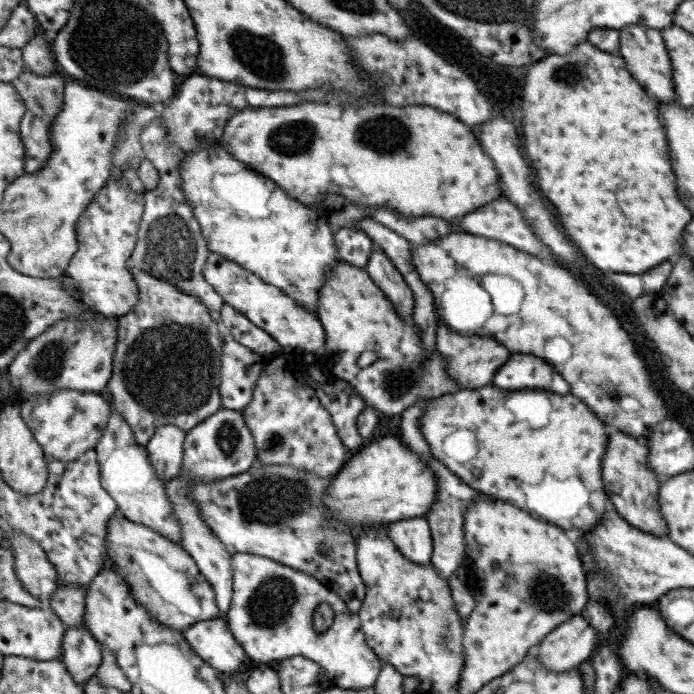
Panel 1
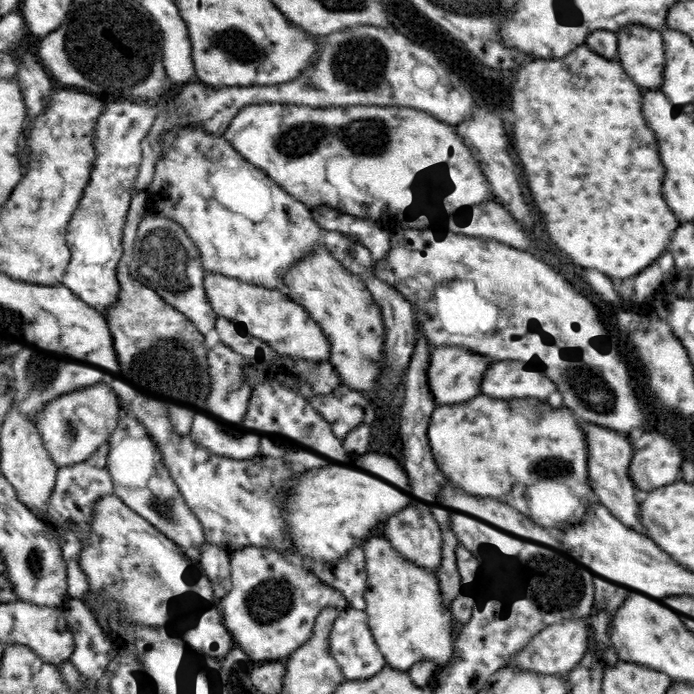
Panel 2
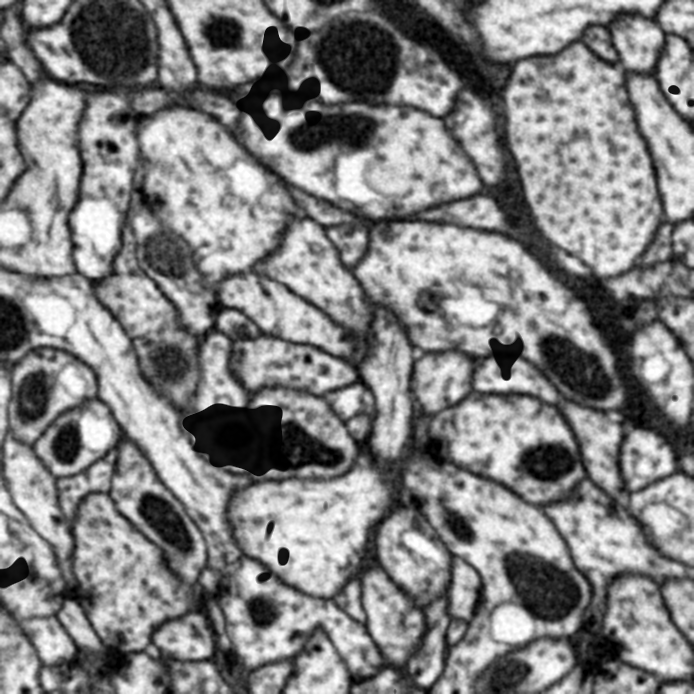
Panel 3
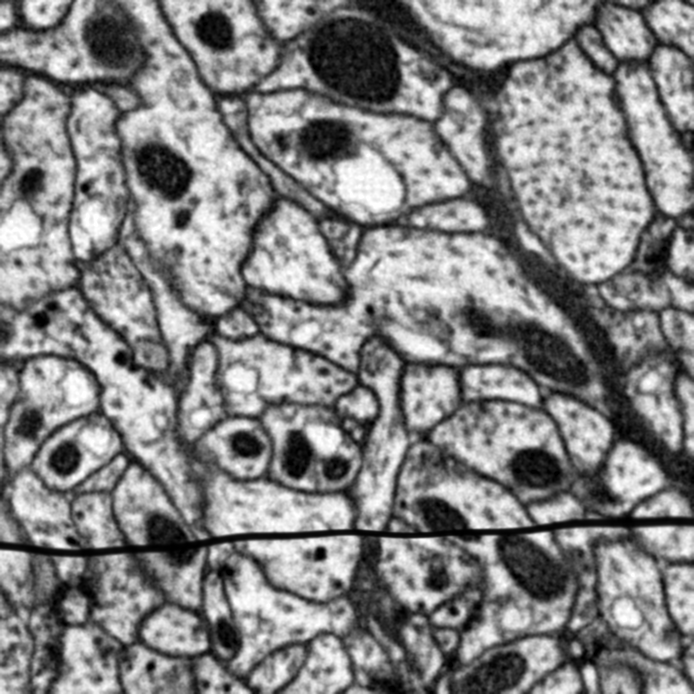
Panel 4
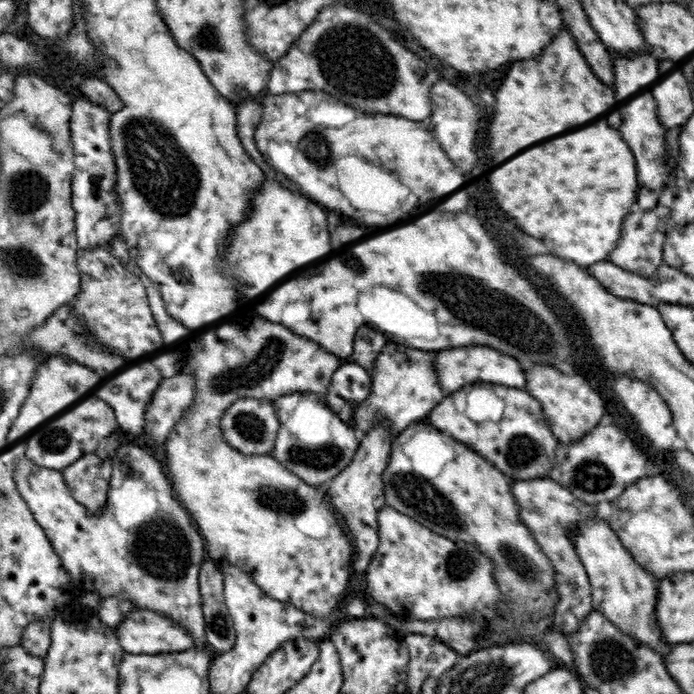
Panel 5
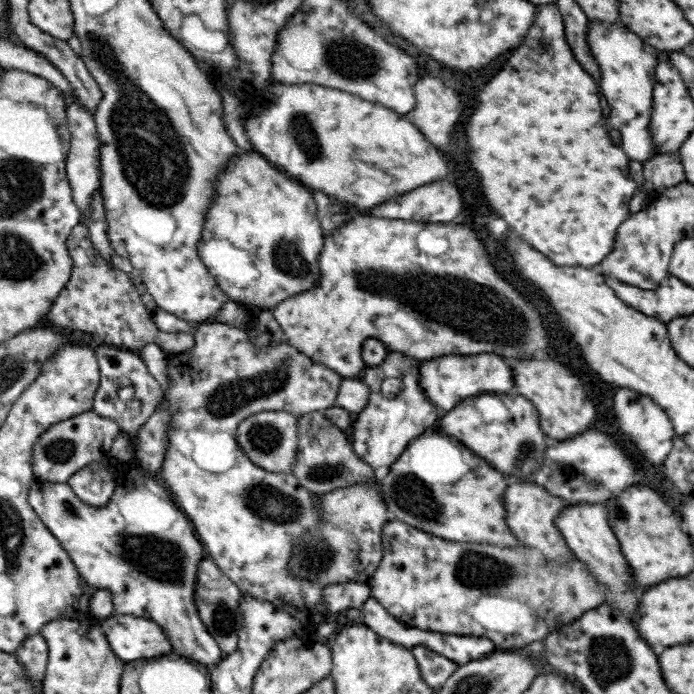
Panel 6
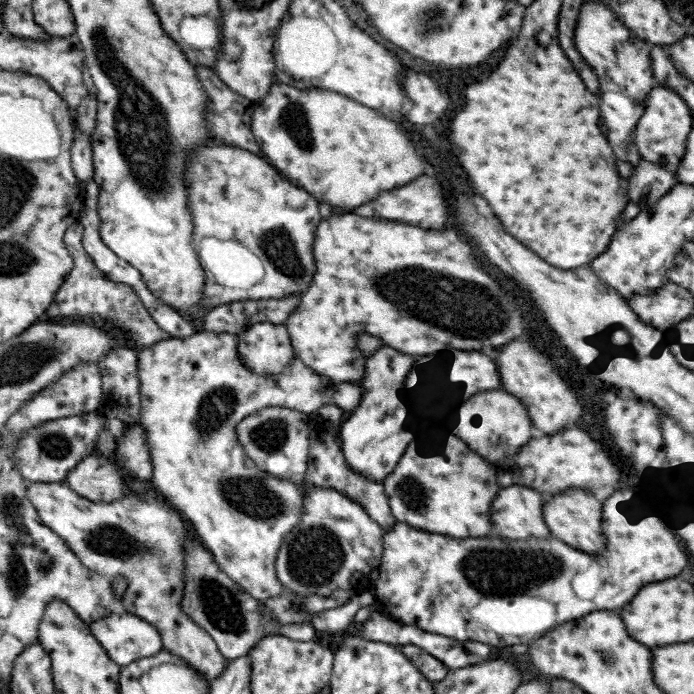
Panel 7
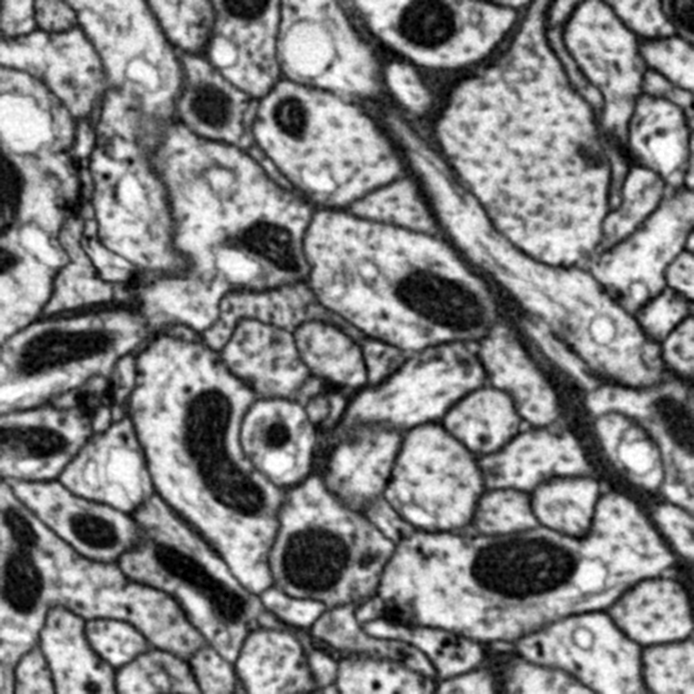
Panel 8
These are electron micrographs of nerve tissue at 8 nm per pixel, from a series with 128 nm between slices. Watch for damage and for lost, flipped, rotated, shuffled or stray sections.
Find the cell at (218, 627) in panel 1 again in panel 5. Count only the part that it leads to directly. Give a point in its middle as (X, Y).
(147, 633)

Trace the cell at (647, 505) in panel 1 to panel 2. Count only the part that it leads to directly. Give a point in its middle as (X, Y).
(610, 455)

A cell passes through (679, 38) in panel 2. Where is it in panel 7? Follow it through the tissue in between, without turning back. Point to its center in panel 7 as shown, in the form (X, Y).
(662, 134)

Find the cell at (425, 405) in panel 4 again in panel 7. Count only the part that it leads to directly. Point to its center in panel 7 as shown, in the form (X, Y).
(375, 439)

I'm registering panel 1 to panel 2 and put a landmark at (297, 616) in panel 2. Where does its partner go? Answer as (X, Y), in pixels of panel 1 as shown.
(295, 622)

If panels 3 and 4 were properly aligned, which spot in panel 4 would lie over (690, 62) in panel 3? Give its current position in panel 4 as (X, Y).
(690, 65)

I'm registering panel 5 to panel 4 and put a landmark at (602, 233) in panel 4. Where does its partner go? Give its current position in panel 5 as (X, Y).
(598, 220)

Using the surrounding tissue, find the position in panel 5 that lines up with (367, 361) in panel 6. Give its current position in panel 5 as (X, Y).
(359, 348)

